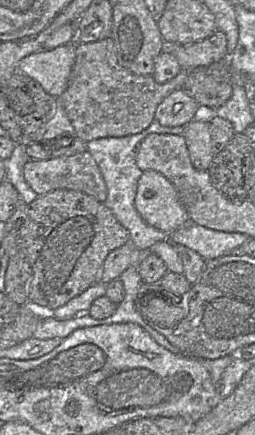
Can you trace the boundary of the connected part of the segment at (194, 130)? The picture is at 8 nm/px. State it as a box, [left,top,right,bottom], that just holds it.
[182,116,214,170]

